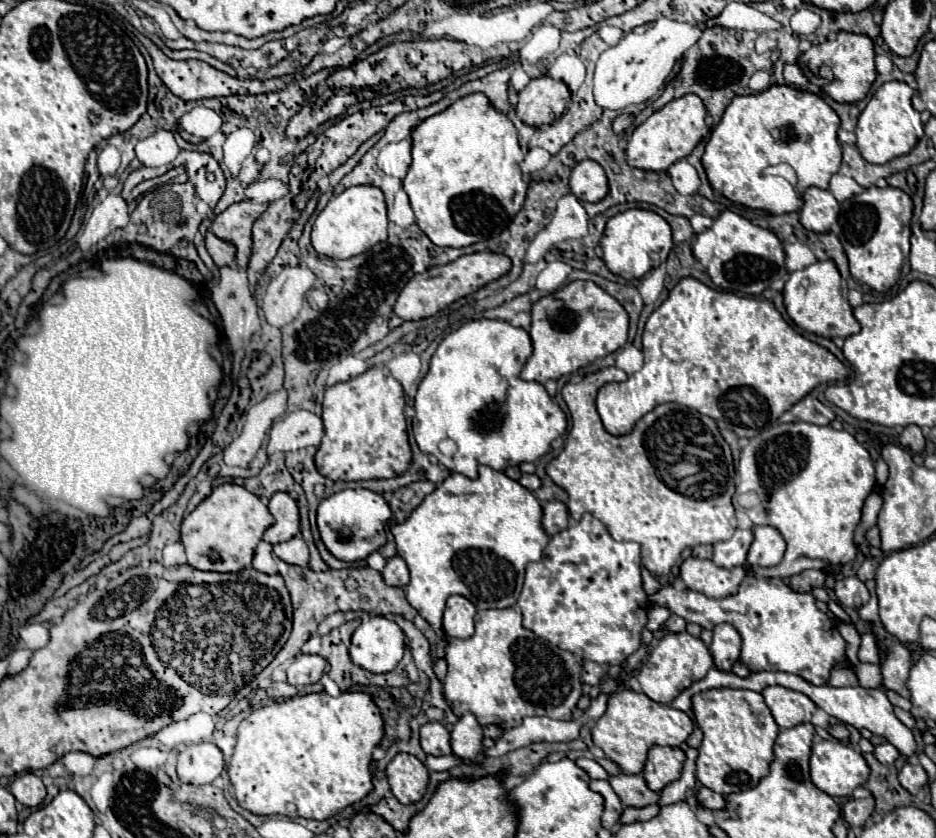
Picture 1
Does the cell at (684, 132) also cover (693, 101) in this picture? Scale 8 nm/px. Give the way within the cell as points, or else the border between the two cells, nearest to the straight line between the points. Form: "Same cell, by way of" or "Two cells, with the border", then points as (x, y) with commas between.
Same cell, by way of (686, 125)

